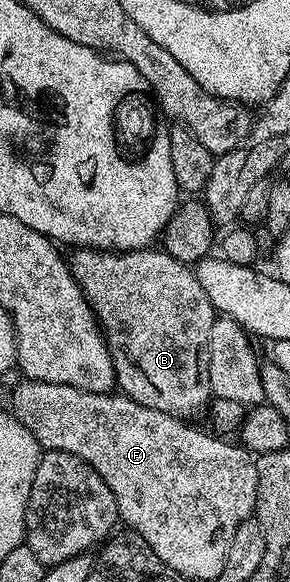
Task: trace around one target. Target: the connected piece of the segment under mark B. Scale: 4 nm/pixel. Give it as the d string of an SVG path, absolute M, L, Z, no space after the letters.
M79 247L72 253L75 254L69 257L71 274L77 279L95 313L99 328L103 330L103 340L113 359L115 383L122 396L133 399L133 403L141 403L141 407L153 407L153 411L168 413L180 419L191 419L194 413L202 414L212 399L207 336L217 314L194 268L173 259L159 247L122 251Z

